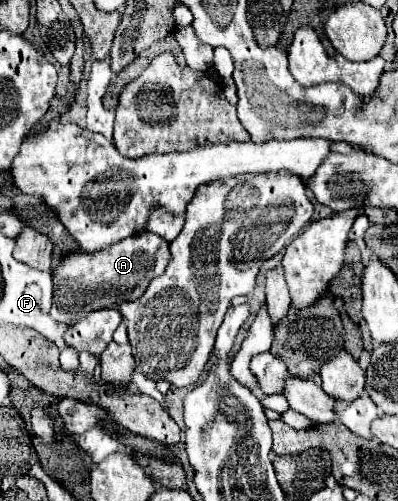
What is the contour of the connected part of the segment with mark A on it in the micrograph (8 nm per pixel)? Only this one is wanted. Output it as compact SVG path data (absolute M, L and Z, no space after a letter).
M140 233L140 235L132 235L126 241L114 243L112 247L104 247L104 251L96 251L96 253L86 253L86 251L70 251L66 253L60 263L52 269L52 277L54 277L54 303L50 309L50 315L54 319L62 319L64 313L78 313L78 315L86 315L90 311L96 309L110 309L122 301L130 301L130 299L140 299L140 295L144 295L148 283L156 277L162 275L166 269L166 263L170 259L170 247L168 241L164 241L162 237L154 235L154 233Z

